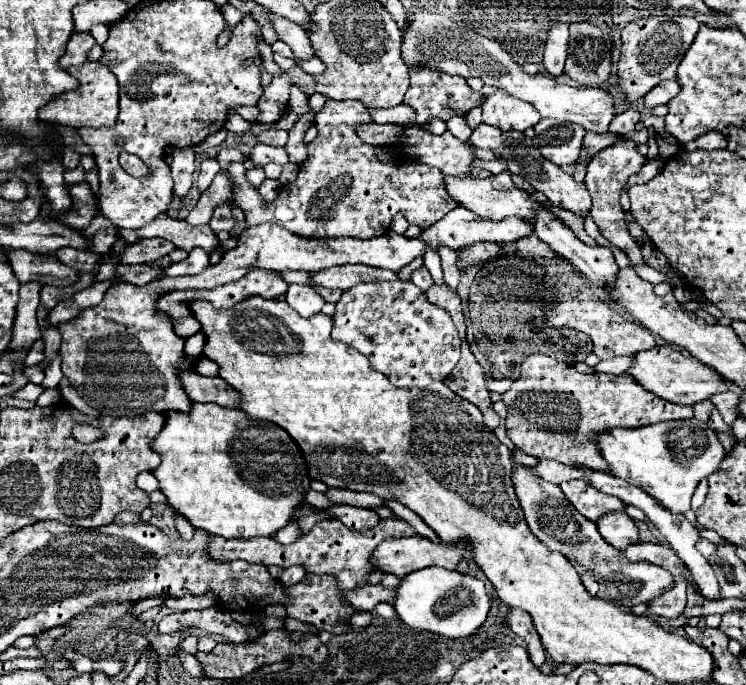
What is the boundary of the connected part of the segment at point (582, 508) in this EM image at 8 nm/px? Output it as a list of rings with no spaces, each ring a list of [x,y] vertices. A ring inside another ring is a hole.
[[[570,480],[570,482],[562,482],[560,484],[564,496],[570,500],[570,504],[588,520],[602,518],[608,512],[620,512],[624,510],[624,502],[620,502],[614,496],[606,496],[598,490],[594,490],[592,486],[588,486],[584,480]]]

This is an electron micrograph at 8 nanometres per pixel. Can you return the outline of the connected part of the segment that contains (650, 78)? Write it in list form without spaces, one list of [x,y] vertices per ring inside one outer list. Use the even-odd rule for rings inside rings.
[[[650,16],[650,18],[638,18],[634,22],[628,22],[626,28],[622,30],[622,56],[618,62],[618,78],[620,78],[620,86],[626,92],[626,100],[638,100],[642,98],[646,92],[650,92],[656,84],[664,82],[664,80],[672,80],[676,78],[676,68],[682,62],[684,54],[688,52],[690,44],[696,38],[696,32],[700,28],[700,22],[694,16]]]

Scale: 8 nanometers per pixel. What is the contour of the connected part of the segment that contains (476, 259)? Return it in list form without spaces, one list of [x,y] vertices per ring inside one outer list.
[[[490,242],[474,244],[474,246],[468,246],[464,250],[458,250],[460,270],[464,270],[466,266],[472,266],[472,264],[482,264],[486,260],[494,260],[496,254],[498,254],[498,246],[490,244]]]

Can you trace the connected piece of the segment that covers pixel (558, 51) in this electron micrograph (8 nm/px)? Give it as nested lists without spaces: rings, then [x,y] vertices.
[[[552,22],[546,30],[546,46],[544,46],[544,66],[550,74],[562,74],[564,60],[568,56],[568,24]]]

